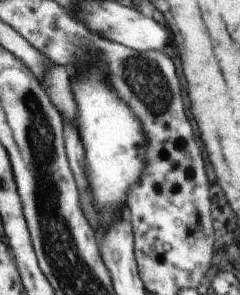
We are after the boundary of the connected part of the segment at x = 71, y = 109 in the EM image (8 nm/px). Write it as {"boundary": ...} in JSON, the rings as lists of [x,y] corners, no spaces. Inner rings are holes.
{"boundary":[[[51,63],[43,75],[45,79],[42,85],[53,105],[62,113],[65,121],[75,121],[77,109],[71,93],[71,79],[65,67]]]}

